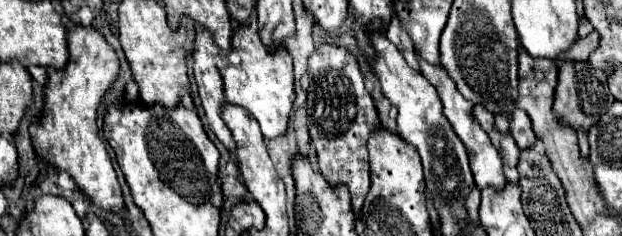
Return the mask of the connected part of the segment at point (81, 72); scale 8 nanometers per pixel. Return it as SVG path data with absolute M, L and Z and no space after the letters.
M75 26L69 30L69 64L63 70L51 68L51 70L47 70L47 74L49 74L49 82L45 86L43 118L39 124L29 126L31 142L33 142L37 158L45 160L47 164L55 166L57 170L67 172L75 180L75 186L81 190L81 194L85 198L89 198L97 208L115 212L115 214L125 214L121 186L117 182L117 174L113 170L111 158L109 158L105 144L99 138L99 130L97 130L97 108L99 108L103 96L111 90L111 86L117 82L117 76L119 76L119 60L117 60L113 48L105 42L105 38L97 30Z

